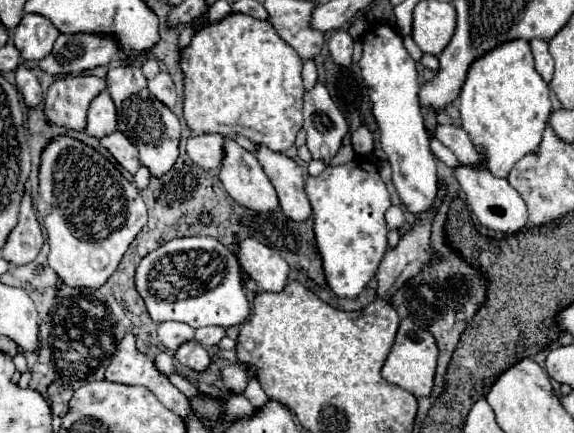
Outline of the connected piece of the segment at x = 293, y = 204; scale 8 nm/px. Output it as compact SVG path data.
M258 147L256 157L278 193L282 213L292 221L306 221L312 215L312 207L304 191L302 167L294 159L266 151L266 147Z

